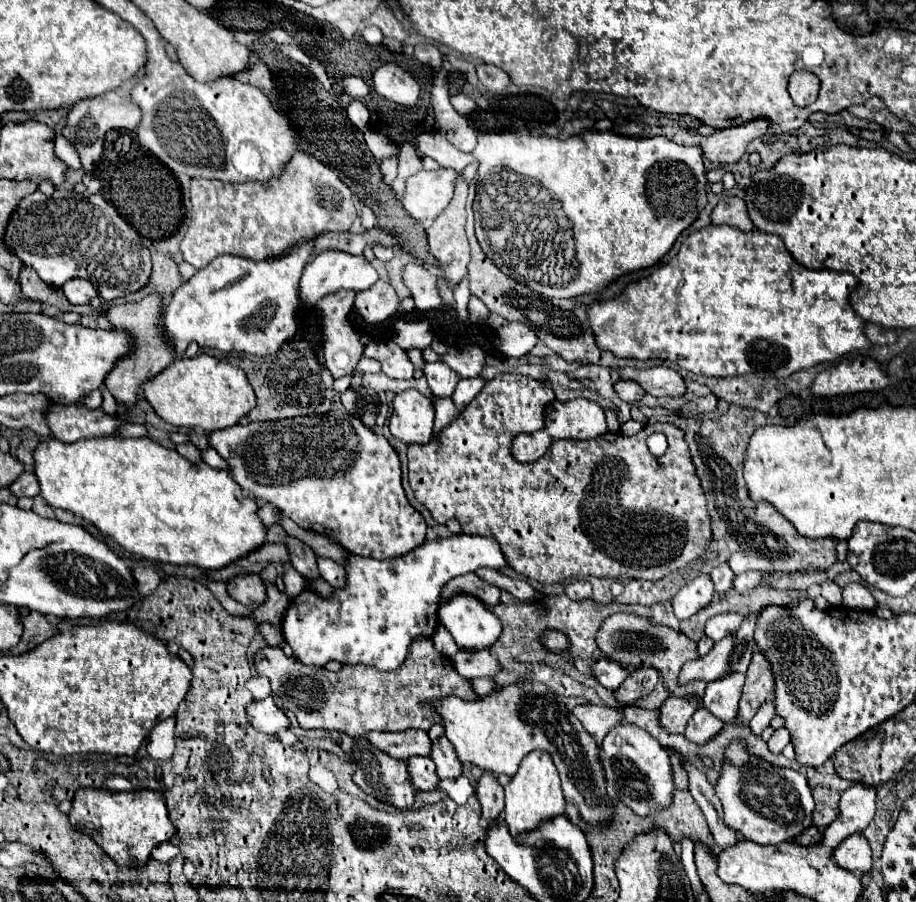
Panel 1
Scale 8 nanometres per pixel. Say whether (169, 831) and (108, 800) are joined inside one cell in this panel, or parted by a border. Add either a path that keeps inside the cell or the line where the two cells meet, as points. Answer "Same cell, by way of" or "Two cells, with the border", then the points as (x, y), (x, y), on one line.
Same cell, by way of (113, 806)

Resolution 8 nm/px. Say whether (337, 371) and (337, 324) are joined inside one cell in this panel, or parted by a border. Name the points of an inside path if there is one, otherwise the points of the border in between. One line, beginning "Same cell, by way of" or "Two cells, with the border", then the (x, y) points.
Same cell, by way of (332, 365), (330, 357), (335, 337)

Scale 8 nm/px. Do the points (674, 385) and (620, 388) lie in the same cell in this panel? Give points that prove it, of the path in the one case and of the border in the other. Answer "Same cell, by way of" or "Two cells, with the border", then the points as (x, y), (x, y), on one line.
Two cells, with the border (621, 380), (636, 381), (637, 383), (639, 383), (639, 385), (641, 385), (641, 387), (646, 391), (646, 393)

